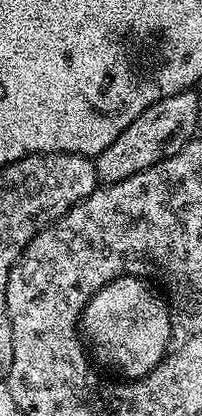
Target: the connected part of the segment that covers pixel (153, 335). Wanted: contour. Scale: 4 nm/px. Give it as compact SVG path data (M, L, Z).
M120 276L90 298L80 315L80 331L91 359L101 369L109 368L125 381L140 382L168 353L172 313L167 299L147 279Z

